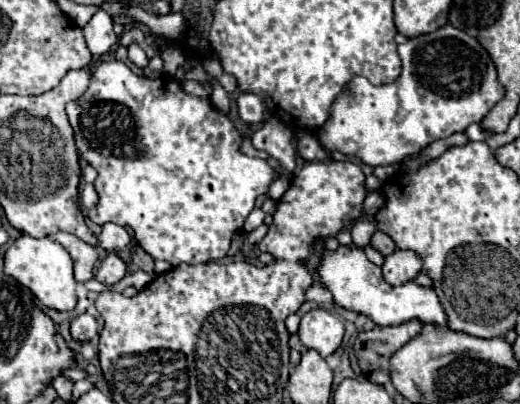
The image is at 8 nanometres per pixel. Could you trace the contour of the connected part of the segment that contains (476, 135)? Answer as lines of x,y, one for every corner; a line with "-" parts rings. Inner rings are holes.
476,123
476,125
470,125
470,127
468,127
464,133
466,133
466,137
468,137
470,141
486,141
486,139
492,135
492,133
484,131
484,129
482,129
478,123

